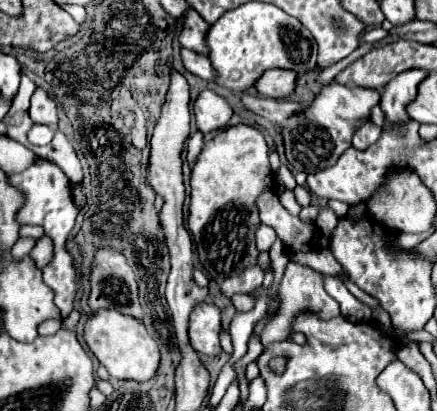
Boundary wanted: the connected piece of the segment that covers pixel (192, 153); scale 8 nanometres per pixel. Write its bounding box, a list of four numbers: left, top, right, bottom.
[186,130,204,166]

